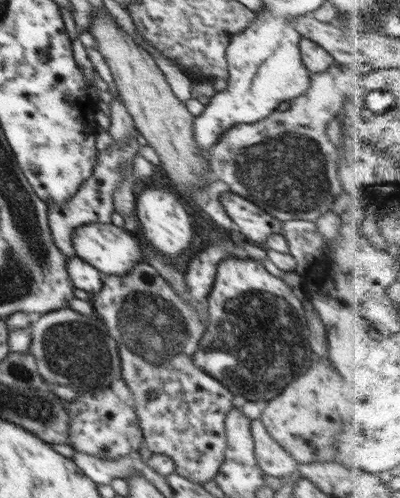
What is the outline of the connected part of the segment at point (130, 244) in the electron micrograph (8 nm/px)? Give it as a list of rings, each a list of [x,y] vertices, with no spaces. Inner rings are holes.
[[[87,223],[77,227],[73,233],[73,245],[76,256],[86,261],[101,274],[122,276],[134,270],[136,264],[143,262],[141,243],[129,231],[110,223]]]

